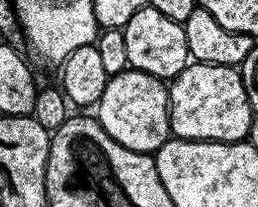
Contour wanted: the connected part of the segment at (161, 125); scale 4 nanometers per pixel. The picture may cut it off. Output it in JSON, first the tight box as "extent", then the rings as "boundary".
{"extent":[94,68,172,155],"boundary":[[[129,68],[123,70],[121,74],[114,74],[109,77],[106,92],[102,92],[94,114],[100,127],[114,140],[118,140],[118,144],[122,144],[134,152],[155,155],[156,150],[162,148],[162,144],[166,144],[172,134],[172,121],[168,115],[168,92],[169,87],[161,79],[150,76],[141,70]]]}

